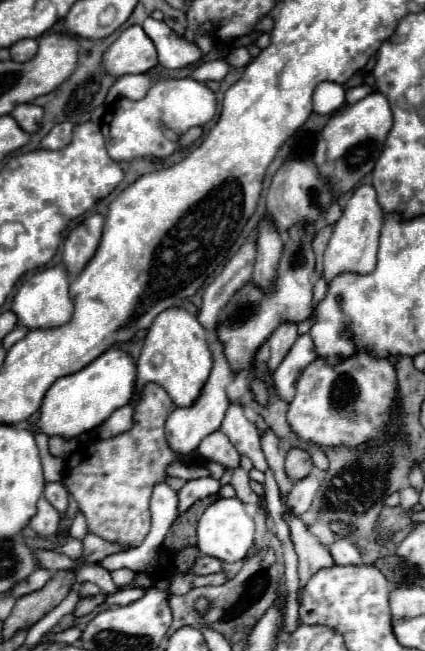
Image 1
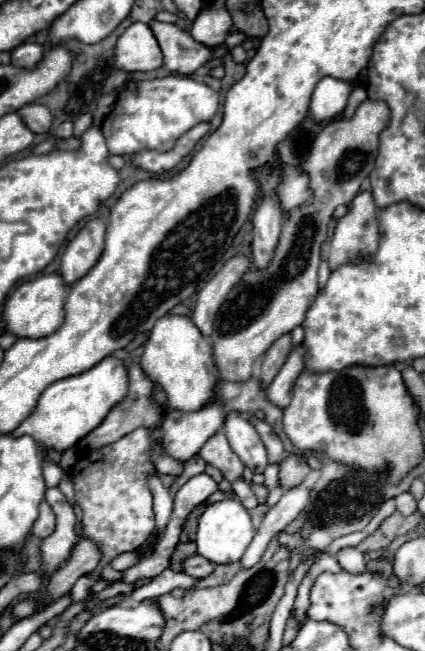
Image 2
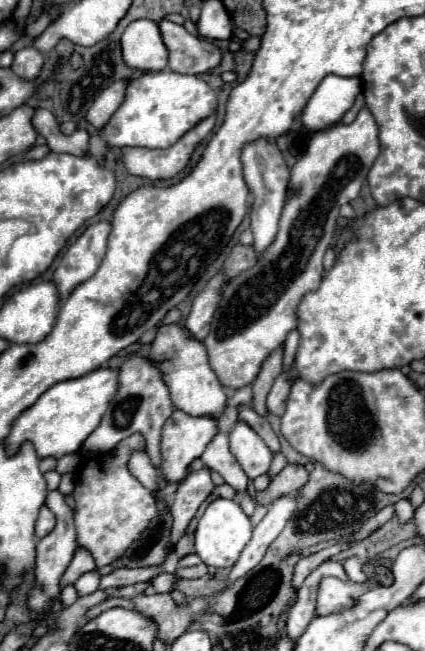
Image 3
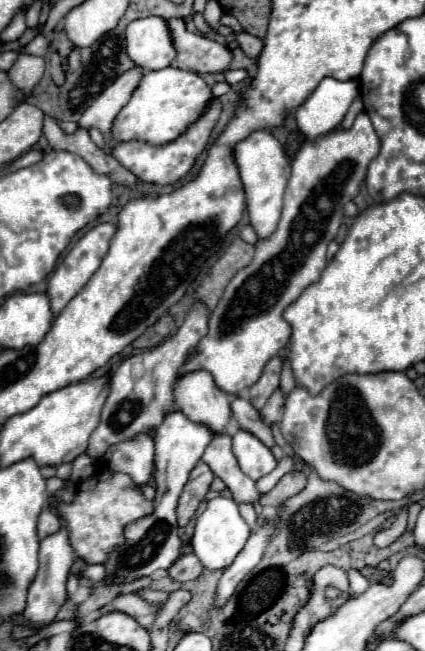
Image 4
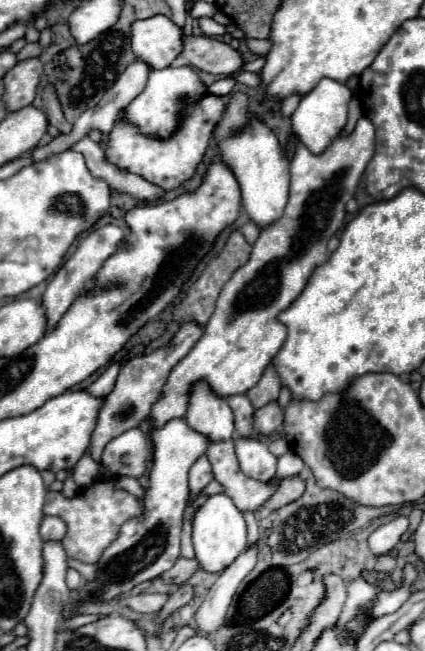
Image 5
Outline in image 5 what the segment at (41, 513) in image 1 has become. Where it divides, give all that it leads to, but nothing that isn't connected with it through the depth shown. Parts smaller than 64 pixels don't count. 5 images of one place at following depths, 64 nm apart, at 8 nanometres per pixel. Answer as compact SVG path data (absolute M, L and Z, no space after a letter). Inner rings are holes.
M44 516L40 524L40 536L42 540L62 540L66 532L66 524L56 516Z

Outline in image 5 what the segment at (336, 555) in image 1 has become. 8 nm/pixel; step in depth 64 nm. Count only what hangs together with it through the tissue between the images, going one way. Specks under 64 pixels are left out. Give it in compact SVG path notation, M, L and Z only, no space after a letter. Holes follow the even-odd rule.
M364 578L352 580L348 584L348 600L344 604L340 620L348 620L348 616L352 616L352 612L356 612L356 608L360 608L360 604L368 604L368 600L372 600L372 592L376 592L376 588L372 584L368 584Z

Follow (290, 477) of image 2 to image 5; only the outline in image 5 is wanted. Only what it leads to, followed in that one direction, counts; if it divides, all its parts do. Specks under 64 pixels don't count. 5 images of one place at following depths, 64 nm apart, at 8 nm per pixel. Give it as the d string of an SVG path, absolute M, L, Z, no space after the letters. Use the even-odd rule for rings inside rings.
M300 476L284 478L284 480L280 480L276 492L266 500L264 506L266 506L268 510L276 510L276 508L280 508L280 506L284 506L284 504L288 504L288 502L300 498L300 496L304 494L304 488L306 488L306 486L304 486L304 480L302 480Z

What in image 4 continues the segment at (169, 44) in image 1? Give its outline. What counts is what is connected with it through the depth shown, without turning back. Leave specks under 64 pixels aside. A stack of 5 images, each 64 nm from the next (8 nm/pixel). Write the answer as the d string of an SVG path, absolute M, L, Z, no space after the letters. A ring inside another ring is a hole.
M172 18L166 24L172 34L172 44L176 48L176 58L172 60L172 67L196 74L224 72L228 68L232 54L226 46L188 32L180 18Z

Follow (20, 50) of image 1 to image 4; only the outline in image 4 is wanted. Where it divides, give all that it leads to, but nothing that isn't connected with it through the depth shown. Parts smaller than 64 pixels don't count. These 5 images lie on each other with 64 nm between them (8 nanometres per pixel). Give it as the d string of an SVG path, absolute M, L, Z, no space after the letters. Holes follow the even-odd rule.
M20 52L14 66L8 70L10 80L16 84L16 88L26 96L36 86L36 82L44 74L44 58L32 56L26 52Z

